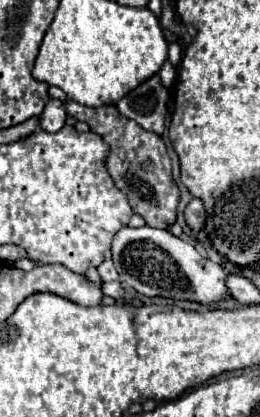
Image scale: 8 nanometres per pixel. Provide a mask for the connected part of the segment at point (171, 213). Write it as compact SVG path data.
M68 100L66 112L76 120L86 122L90 130L102 136L102 140L110 146L110 152L106 156L106 170L110 172L110 178L114 180L116 188L126 194L132 210L140 214L152 228L172 226L178 214L180 192L174 184L170 156L166 152L162 138L154 132L144 130L140 124L134 124L134 120L126 120L126 116L122 116L114 104L90 108L74 100Z

